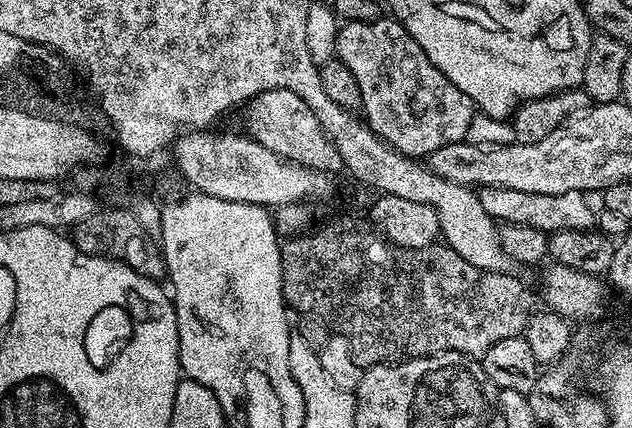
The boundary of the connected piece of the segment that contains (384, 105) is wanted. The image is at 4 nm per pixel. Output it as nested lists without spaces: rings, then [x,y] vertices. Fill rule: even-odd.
[[[382,17],[375,21],[342,22],[337,29],[336,58],[351,69],[355,82],[359,84],[361,111],[369,128],[393,147],[400,155],[427,157],[443,145],[460,143],[468,136],[469,126],[475,114],[471,97],[463,89],[455,89],[451,81],[429,60],[427,53],[419,49],[419,41],[403,29],[403,25],[392,17]]]

